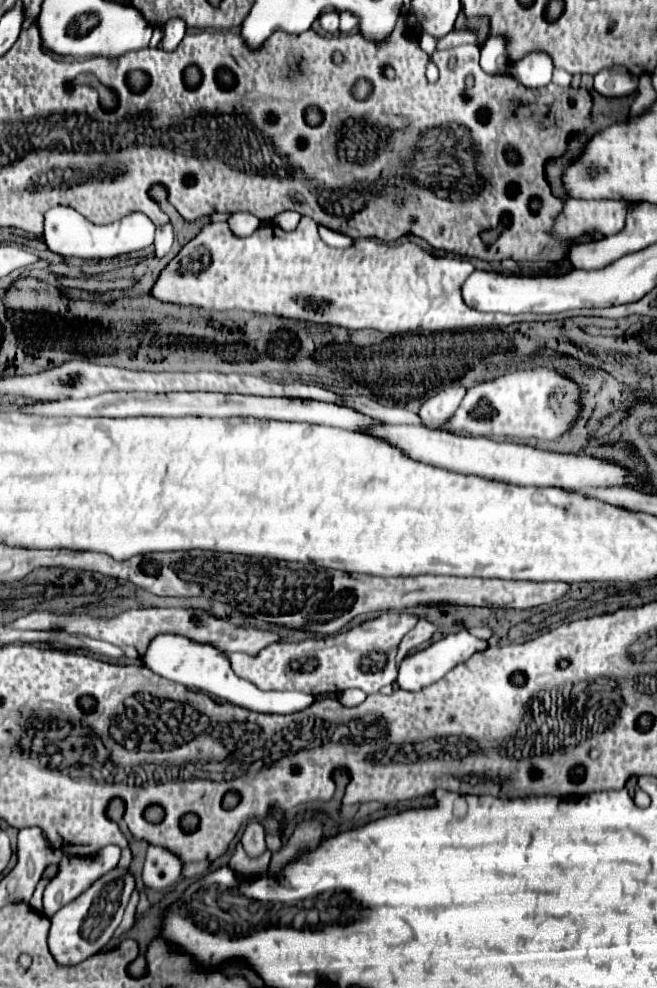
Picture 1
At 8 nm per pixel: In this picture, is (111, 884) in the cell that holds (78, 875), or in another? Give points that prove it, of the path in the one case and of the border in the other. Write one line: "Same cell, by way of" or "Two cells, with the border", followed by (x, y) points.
Two cells, with the border (50, 918), (62, 907), (80, 897), (84, 891), (87, 891), (95, 882), (98, 882), (98, 879), (106, 876), (106, 873), (113, 871), (118, 866)

